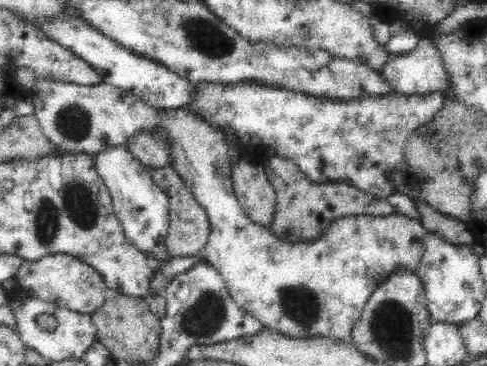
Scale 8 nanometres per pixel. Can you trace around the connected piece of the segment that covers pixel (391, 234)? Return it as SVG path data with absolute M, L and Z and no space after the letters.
M36 78L33 86L31 87L33 97L30 98L34 108L34 115L39 121L42 131L47 135L47 138L58 148L64 149L66 152L71 153L85 153L88 155L96 154L99 151L105 150L107 147L125 145L126 142L132 138L137 131L161 131L169 137L169 151L171 151L171 160L169 160L169 167L173 167L179 177L185 181L185 185L191 189L191 193L195 195L197 202L203 206L209 218L211 233L209 239L204 247L206 254L206 261L213 268L216 268L219 275L223 278L229 295L232 296L234 301L250 315L252 314L264 327L273 330L277 333L287 335L291 338L301 337L325 337L331 338L337 342L339 339L348 340L352 332L352 328L359 320L360 314L363 312L367 299L371 293L375 292L377 286L381 286L393 272L399 269L410 270L410 272L417 272L417 263L419 258L423 256L423 240L425 240L426 229L422 226L420 221L409 219L401 214L391 215L351 215L343 217L331 222L329 228L321 233L319 238L311 240L311 242L284 242L272 233L270 228L263 227L255 222L252 222L247 215L243 213L242 207L238 203L238 198L234 193L232 185L232 165L233 155L227 146L227 140L223 136L223 132L219 128L213 128L206 120L203 120L197 114L194 114L188 107L179 107L175 109L157 109L147 106L139 97L130 94L128 91L123 91L116 86L99 83L96 85L81 86L77 83L55 81L55 79Z

